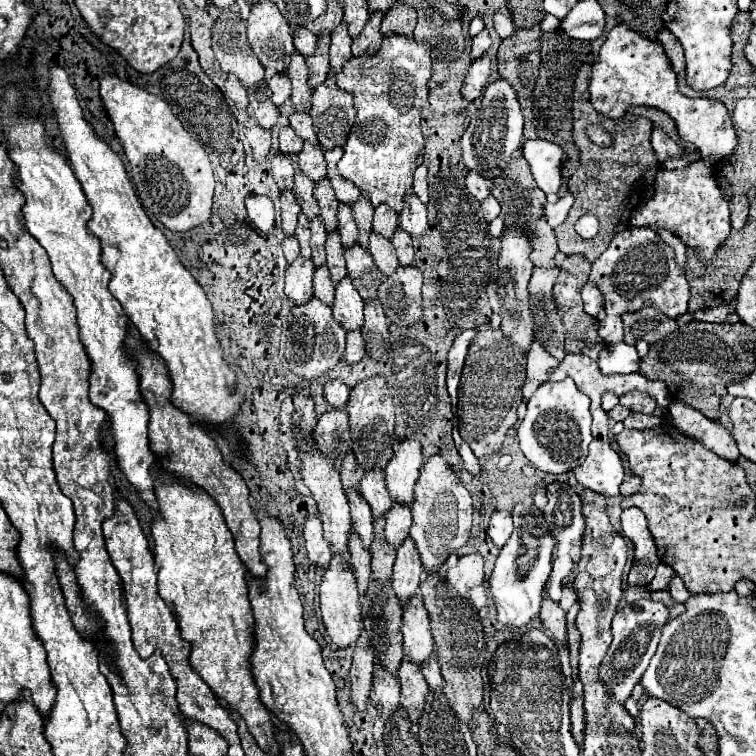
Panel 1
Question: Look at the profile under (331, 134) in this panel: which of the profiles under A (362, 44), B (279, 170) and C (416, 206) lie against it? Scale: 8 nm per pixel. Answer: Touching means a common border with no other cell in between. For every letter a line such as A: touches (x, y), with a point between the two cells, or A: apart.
A: apart
B: apart
C: apart

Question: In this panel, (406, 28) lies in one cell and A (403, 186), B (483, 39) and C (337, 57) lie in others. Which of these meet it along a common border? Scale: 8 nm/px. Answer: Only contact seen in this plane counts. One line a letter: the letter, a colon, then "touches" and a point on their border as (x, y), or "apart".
A: touches (398, 34)
B: apart
C: apart

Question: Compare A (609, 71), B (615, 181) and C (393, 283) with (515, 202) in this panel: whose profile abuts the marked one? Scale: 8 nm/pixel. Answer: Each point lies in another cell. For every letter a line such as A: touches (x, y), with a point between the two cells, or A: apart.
A: apart
B: touches (556, 239)
C: apart

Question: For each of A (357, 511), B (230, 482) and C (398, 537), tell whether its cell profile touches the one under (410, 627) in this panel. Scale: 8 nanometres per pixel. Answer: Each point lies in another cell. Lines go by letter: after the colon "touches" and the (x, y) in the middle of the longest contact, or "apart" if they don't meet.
A: apart
B: apart
C: apart

